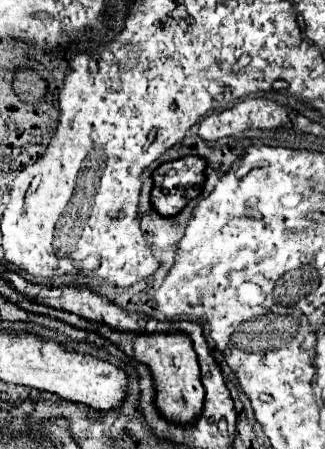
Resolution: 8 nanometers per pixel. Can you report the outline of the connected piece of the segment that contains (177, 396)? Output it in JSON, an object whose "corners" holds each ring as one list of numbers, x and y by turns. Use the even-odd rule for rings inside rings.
{"corners":[[54,309,54,319,60,319,76,329,84,329,84,331,96,331,102,339,108,339,110,343,114,343,120,351,124,351,128,357,132,357,138,363,144,363,150,369,152,375,152,383,156,389,156,397,154,403,160,411,160,415,176,425,194,425,194,421,200,417,202,407,204,407,204,385,200,381,200,367,198,367,198,359,196,353,192,349,192,341,188,341,188,337,184,337,184,333,154,333,154,335,134,335,134,333,116,333,112,329,106,329,104,325,98,325,94,329,92,321,86,319,78,319,76,315,64,313,64,311,56,311]]}

